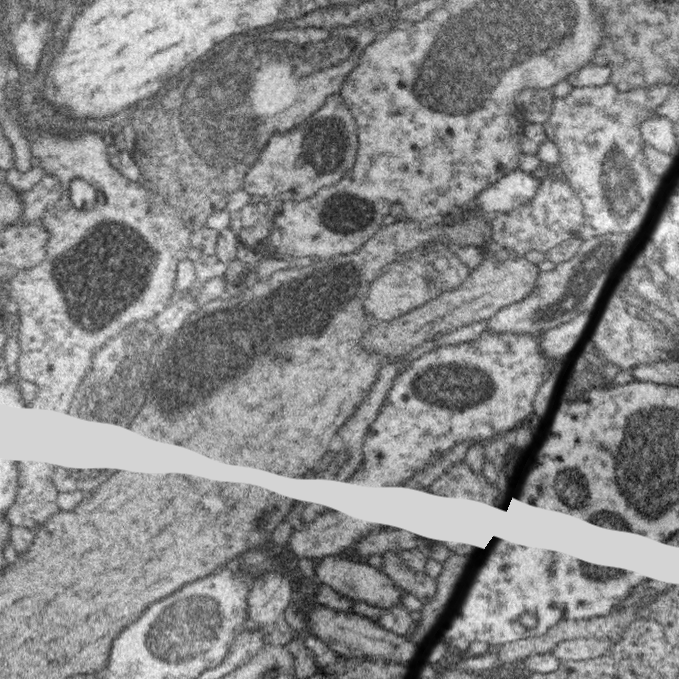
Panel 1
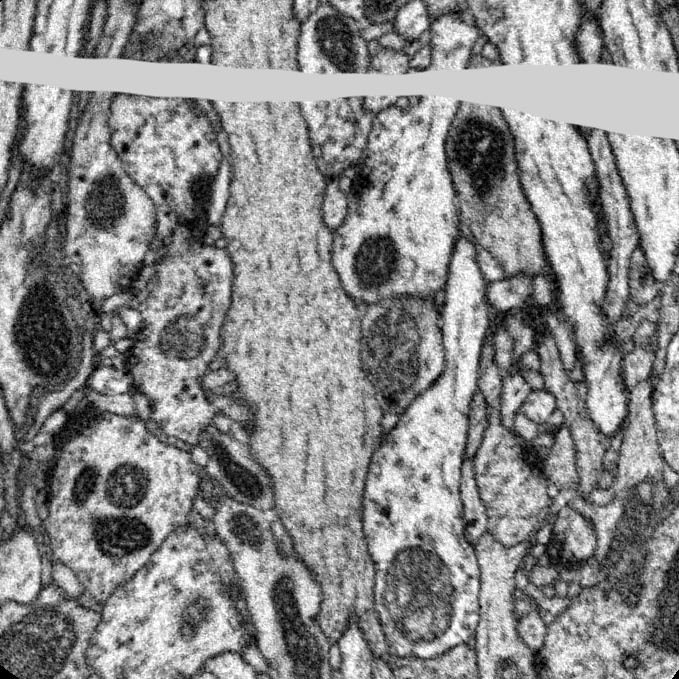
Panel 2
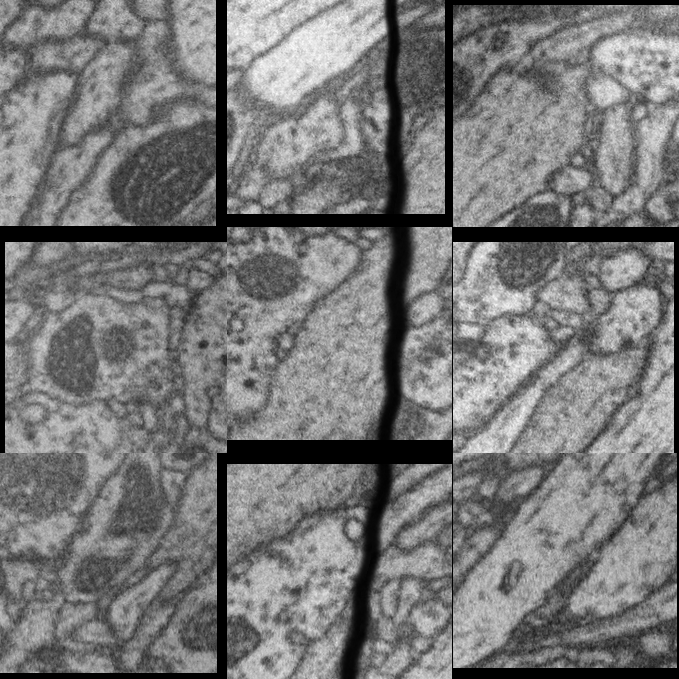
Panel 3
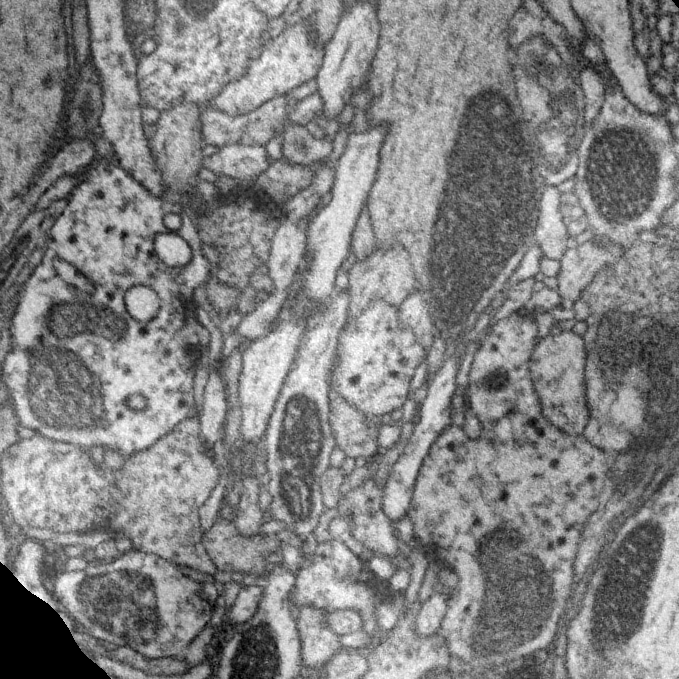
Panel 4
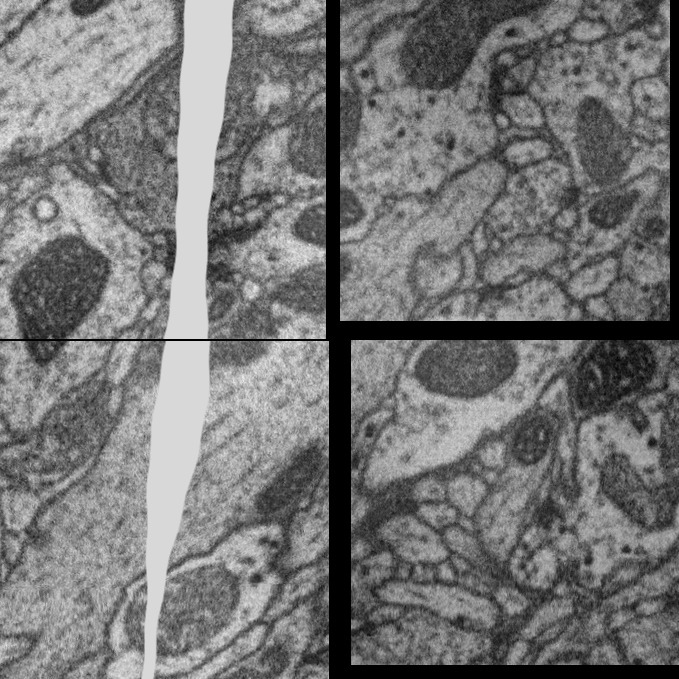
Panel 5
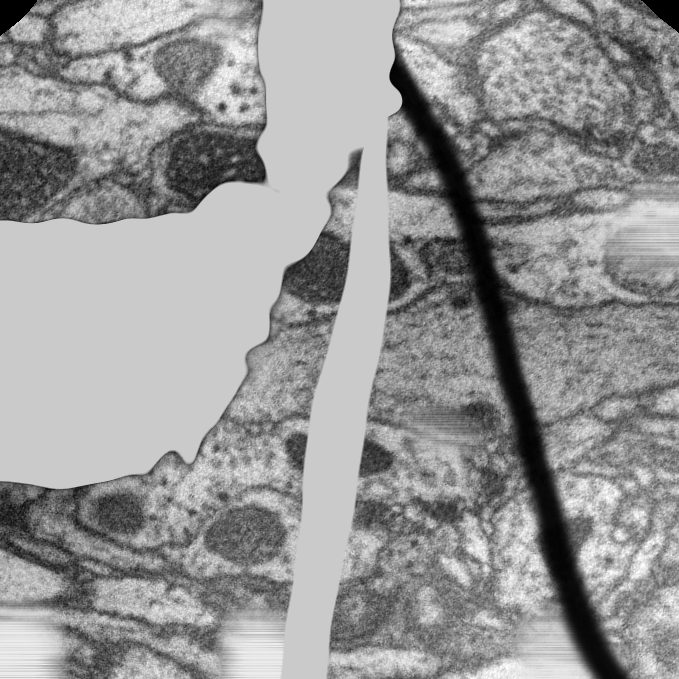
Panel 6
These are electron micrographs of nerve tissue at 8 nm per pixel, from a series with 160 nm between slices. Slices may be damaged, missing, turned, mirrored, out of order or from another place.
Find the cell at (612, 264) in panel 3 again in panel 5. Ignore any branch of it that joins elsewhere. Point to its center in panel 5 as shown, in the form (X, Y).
(595, 279)

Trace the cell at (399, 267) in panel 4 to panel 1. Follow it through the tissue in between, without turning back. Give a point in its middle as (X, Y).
(496, 284)

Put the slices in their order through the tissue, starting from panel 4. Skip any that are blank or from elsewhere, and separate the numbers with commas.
4, 1, 5, 6, 2, 3

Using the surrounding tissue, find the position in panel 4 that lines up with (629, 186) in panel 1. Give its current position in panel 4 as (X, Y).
(319, 591)

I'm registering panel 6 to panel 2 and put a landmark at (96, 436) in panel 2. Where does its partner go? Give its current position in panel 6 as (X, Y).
(527, 551)

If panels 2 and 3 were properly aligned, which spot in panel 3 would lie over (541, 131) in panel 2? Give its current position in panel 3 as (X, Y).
(629, 441)

